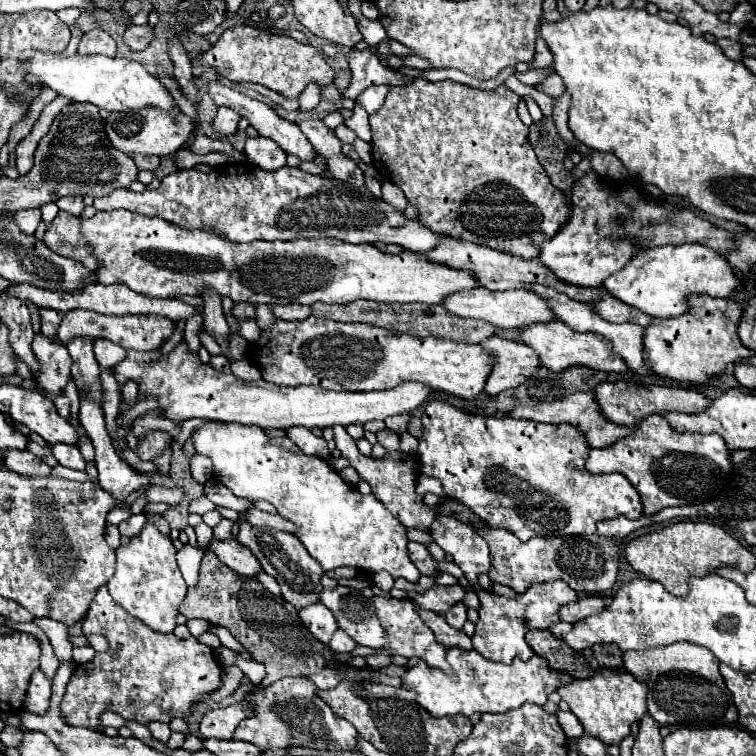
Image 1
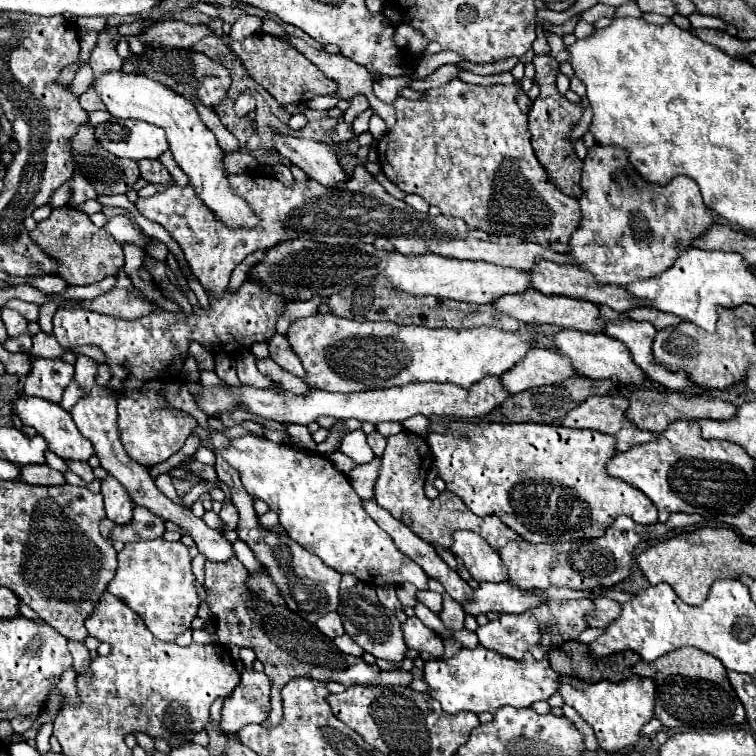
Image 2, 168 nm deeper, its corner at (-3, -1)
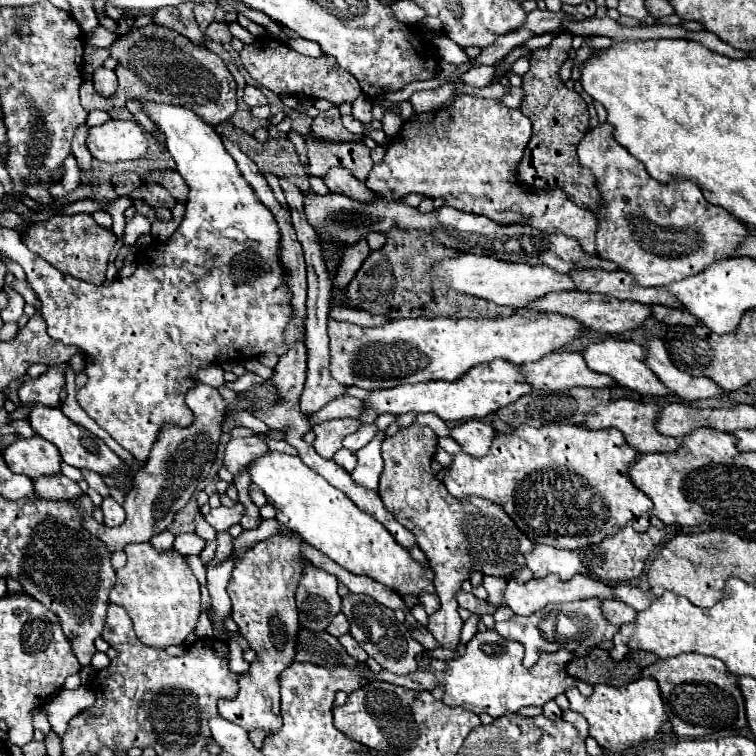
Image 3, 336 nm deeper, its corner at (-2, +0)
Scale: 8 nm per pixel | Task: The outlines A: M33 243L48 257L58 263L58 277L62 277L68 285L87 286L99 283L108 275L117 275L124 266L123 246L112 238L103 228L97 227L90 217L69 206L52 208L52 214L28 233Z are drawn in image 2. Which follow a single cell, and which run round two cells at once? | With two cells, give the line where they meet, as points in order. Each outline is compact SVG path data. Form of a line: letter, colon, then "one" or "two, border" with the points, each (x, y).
A: one

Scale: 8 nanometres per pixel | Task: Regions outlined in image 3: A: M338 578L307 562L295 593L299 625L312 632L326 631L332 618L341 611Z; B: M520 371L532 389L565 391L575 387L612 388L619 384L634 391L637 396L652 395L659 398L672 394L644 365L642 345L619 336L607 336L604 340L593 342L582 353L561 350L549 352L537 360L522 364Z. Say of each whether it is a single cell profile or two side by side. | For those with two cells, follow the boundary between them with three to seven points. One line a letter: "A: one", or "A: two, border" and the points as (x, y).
A: one
B: two, border (582, 353), (583, 361), (590, 369), (605, 373), (616, 384)

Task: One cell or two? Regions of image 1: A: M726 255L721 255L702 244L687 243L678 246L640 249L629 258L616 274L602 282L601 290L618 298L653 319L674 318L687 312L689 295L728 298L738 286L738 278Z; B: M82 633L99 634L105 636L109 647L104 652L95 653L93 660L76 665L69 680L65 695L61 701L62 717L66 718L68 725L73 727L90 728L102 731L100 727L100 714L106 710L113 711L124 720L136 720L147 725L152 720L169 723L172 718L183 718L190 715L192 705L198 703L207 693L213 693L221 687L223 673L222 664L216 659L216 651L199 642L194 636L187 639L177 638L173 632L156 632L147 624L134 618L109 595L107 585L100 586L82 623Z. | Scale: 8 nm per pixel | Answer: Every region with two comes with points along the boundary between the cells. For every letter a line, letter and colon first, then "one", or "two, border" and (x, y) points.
A: one
B: one

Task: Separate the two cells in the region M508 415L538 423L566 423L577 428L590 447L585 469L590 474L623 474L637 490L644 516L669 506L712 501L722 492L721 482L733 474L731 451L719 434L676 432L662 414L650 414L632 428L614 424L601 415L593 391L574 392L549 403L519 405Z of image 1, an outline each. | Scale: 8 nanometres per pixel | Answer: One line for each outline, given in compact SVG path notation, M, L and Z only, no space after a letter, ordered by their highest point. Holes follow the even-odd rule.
M593 391L574 392L574 394L569 394L569 396L564 396L564 398L559 398L549 403L536 404L533 406L519 405L509 411L508 415L538 423L571 424L571 426L577 428L579 433L585 437L586 441L589 443L589 447L595 449L603 449L610 446L632 432L631 427L614 424L614 422L607 420L607 418L601 415L598 404L595 402Z
M650 414L632 432L603 449L590 448L585 469L590 474L623 474L637 490L643 515L650 516L669 506L712 501L721 494L721 482L732 476L731 451L719 434L679 433L662 414Z

